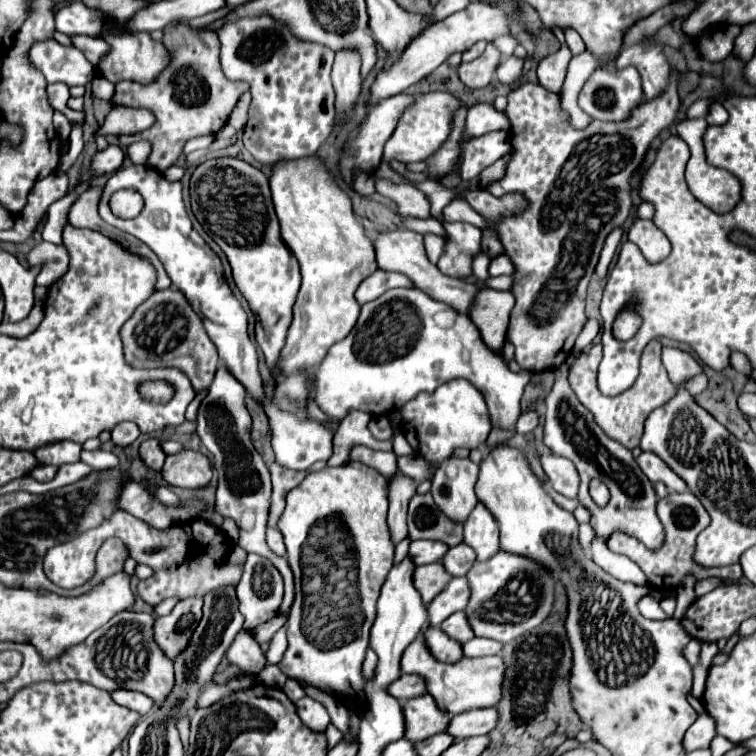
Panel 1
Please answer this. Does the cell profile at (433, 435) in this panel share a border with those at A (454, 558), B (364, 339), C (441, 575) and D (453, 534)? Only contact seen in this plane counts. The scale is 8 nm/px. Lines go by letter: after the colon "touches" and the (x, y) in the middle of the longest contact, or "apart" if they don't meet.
A: apart
B: touches (450, 380)
C: apart
D: apart

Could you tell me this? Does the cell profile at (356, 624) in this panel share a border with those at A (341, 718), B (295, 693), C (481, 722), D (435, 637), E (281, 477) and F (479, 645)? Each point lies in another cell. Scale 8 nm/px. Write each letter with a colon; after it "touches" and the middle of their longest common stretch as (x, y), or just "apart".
A: touches (326, 694)
B: touches (295, 680)
C: apart
D: apart
E: touches (293, 488)
F: apart

